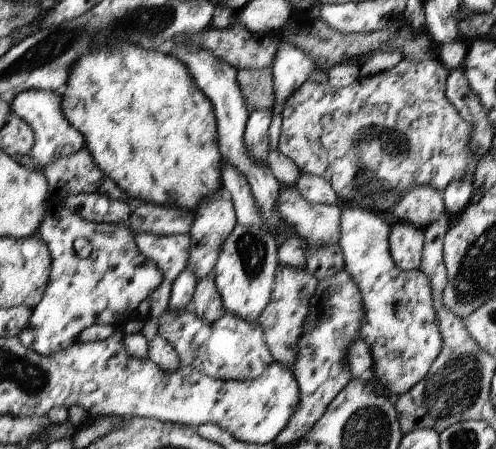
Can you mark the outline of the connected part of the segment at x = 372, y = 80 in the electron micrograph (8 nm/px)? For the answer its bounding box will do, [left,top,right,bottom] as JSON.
[277,58,480,214]

